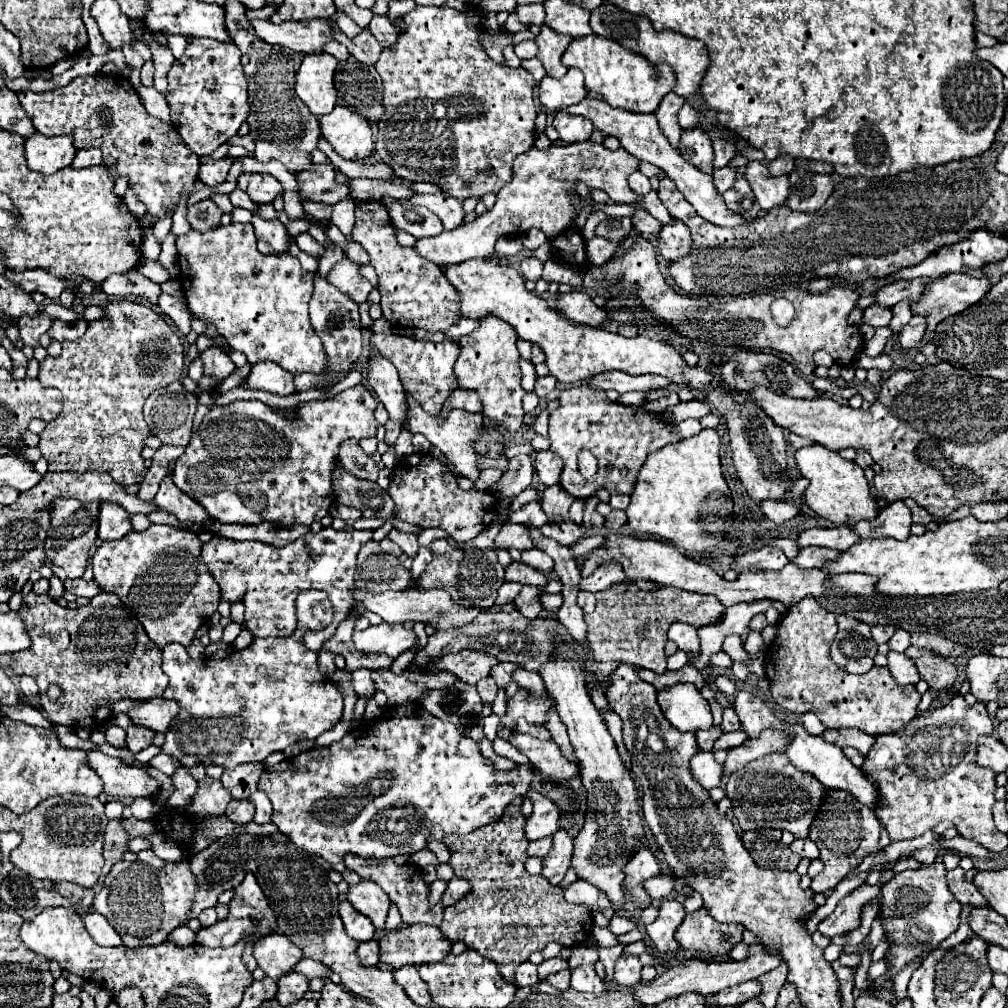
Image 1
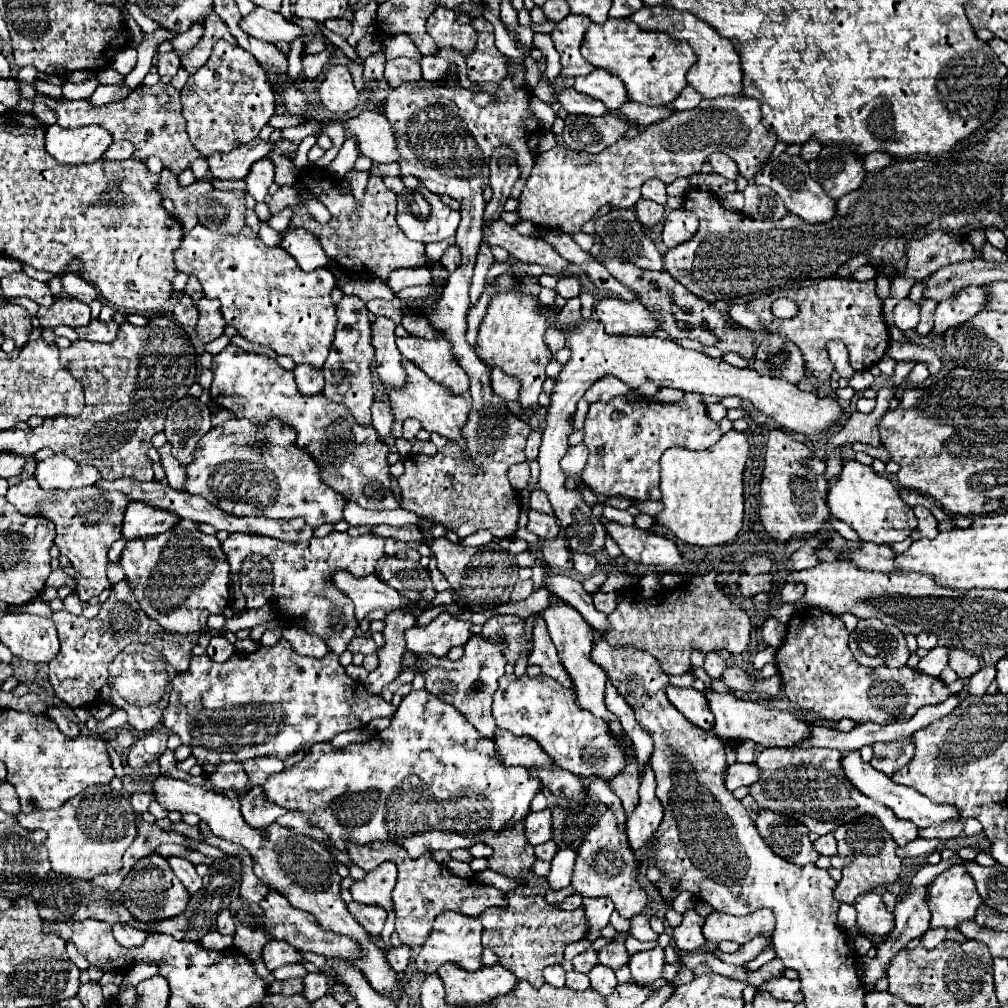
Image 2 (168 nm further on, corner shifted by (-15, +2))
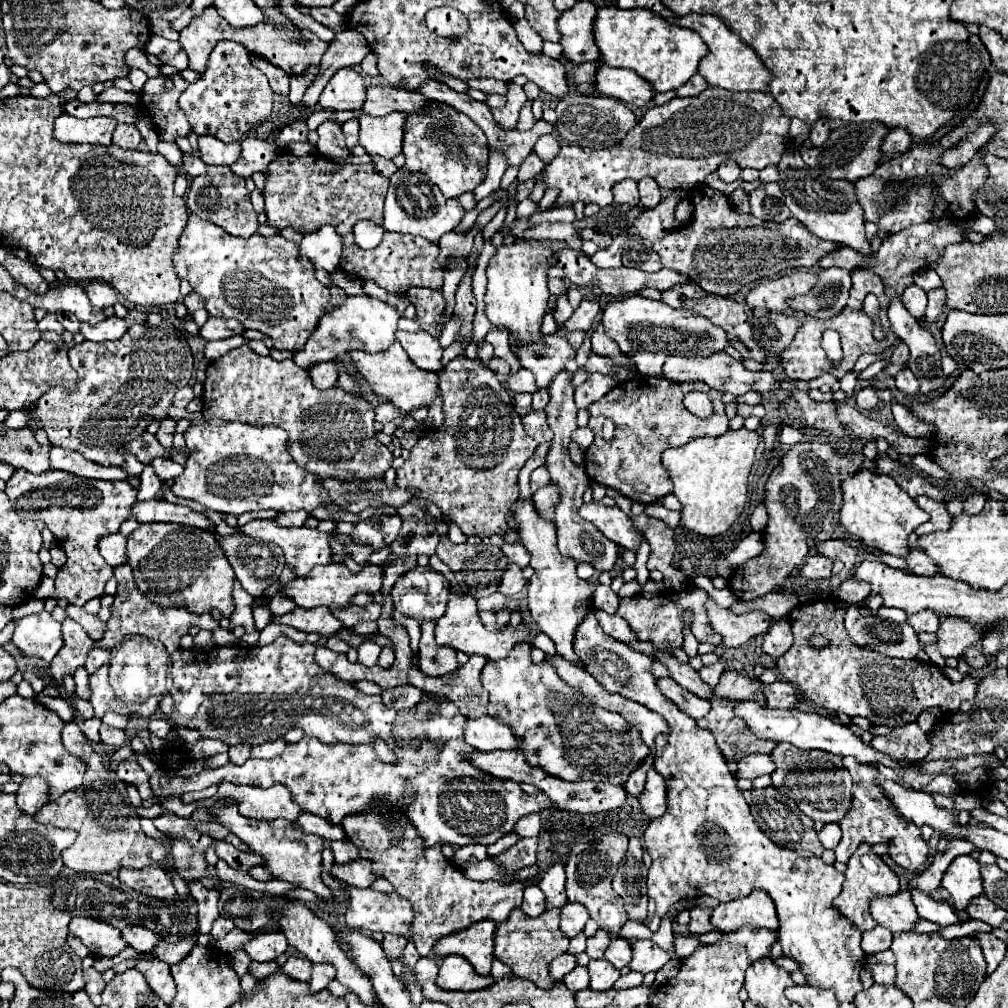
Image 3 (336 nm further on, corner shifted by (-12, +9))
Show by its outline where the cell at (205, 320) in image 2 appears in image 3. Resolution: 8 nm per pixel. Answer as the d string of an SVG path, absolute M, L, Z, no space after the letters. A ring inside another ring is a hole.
M210 315L210 317L206 319L206 323L200 327L200 337L206 337L208 341L216 341L216 339L240 335L242 331L244 331L244 327L240 325L238 319L228 319L228 317L214 317L214 315Z

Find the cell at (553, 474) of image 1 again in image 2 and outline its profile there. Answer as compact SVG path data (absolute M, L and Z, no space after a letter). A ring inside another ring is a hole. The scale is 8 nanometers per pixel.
M579 442L579 444L575 444L575 446L569 446L567 454L565 454L563 460L561 460L561 468L565 470L567 478L575 478L577 482L581 480L581 472L583 472L583 468L585 468L587 454L589 454L589 448L587 448L583 442Z

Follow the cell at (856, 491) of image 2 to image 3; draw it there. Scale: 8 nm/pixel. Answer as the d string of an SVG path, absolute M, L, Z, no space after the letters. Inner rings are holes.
M858 469L854 475L842 481L844 503L840 507L840 523L866 545L880 549L884 553L892 553L904 557L908 553L908 535L924 521L928 521L928 513L924 513L908 493L904 493L896 481L888 475L880 475L872 469Z

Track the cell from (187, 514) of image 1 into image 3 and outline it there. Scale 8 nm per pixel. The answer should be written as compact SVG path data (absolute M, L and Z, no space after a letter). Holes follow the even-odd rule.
M164 419L162 421L162 425L160 425L160 429L158 429L158 433L156 433L156 439L160 441L160 445L166 449L166 451L170 451L172 449L172 437L174 437L174 419Z

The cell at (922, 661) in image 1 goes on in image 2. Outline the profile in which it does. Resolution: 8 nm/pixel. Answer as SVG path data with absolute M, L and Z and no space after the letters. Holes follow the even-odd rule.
M951 650L949 666L959 674L959 678L971 678L981 668L979 658L965 650Z

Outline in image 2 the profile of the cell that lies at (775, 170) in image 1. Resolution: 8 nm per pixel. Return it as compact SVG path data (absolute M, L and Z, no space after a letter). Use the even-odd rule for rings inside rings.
M807 140L807 144L801 146L801 158L803 158L805 162L813 160L815 156L819 156L819 152L821 152L821 144L819 144L819 140Z

